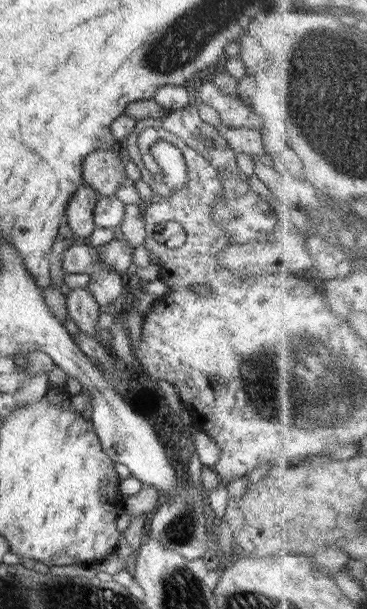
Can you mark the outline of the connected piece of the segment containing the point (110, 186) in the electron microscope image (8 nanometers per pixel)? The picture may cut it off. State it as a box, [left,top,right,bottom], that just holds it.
[82,145,127,197]

